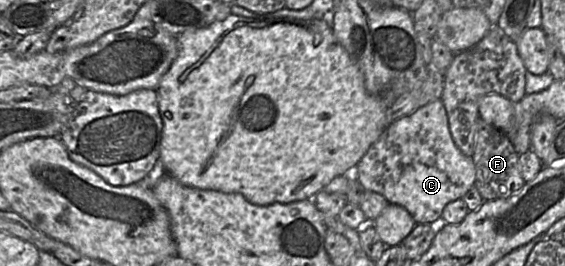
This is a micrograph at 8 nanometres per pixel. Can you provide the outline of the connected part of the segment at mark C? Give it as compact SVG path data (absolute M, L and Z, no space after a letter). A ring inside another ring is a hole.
M438 99L391 123L358 162L356 176L365 190L377 192L389 203L404 207L417 224L437 224L442 221L444 207L462 198L475 186L476 168L473 158L464 155L456 146L450 133L445 106Z

